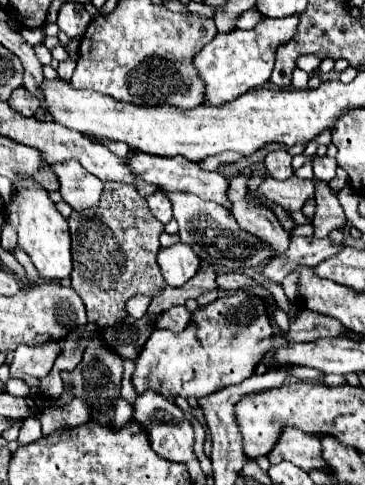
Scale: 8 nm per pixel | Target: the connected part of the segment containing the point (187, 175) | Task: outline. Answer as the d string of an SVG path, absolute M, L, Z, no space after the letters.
M137 151L135 157L127 159L127 165L131 165L131 173L135 173L135 177L139 177L141 181L159 185L165 191L185 191L185 193L195 193L201 199L213 199L217 203L223 203L223 206L230 211L231 203L226 195L229 182L215 171L213 173L203 171L197 163L187 161L185 157L155 157Z

